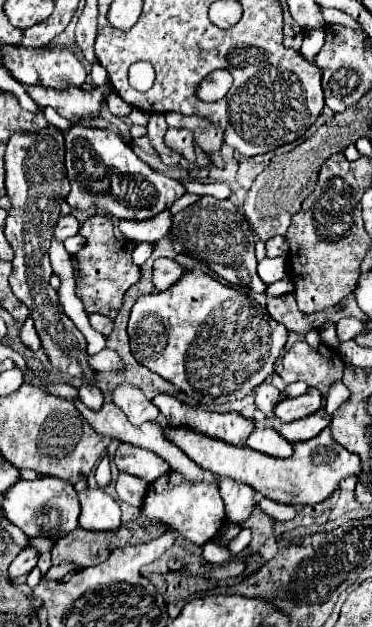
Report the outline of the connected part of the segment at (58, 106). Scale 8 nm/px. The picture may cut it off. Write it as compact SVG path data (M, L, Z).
M25 85L27 95L37 105L49 105L53 107L61 117L71 121L73 125L91 125L93 119L101 117L101 103L105 103L105 97L111 89L107 85L93 89L93 91L81 91L77 87L69 87L65 91L61 89L45 89L41 85Z

